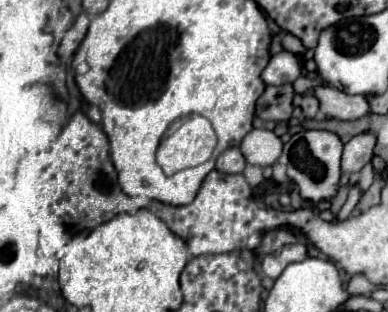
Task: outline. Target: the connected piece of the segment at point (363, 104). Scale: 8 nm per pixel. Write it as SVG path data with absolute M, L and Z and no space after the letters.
M316 86L312 92L318 102L322 114L338 120L358 120L368 114L368 100L364 96L350 96L330 86Z

